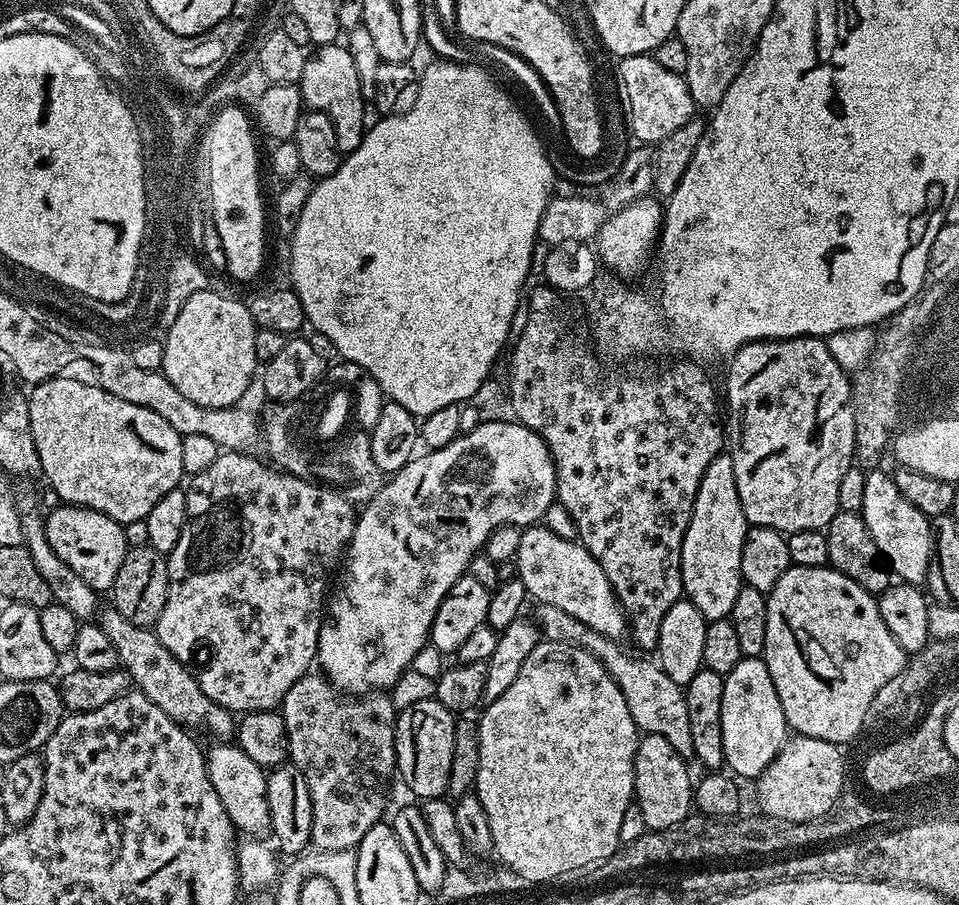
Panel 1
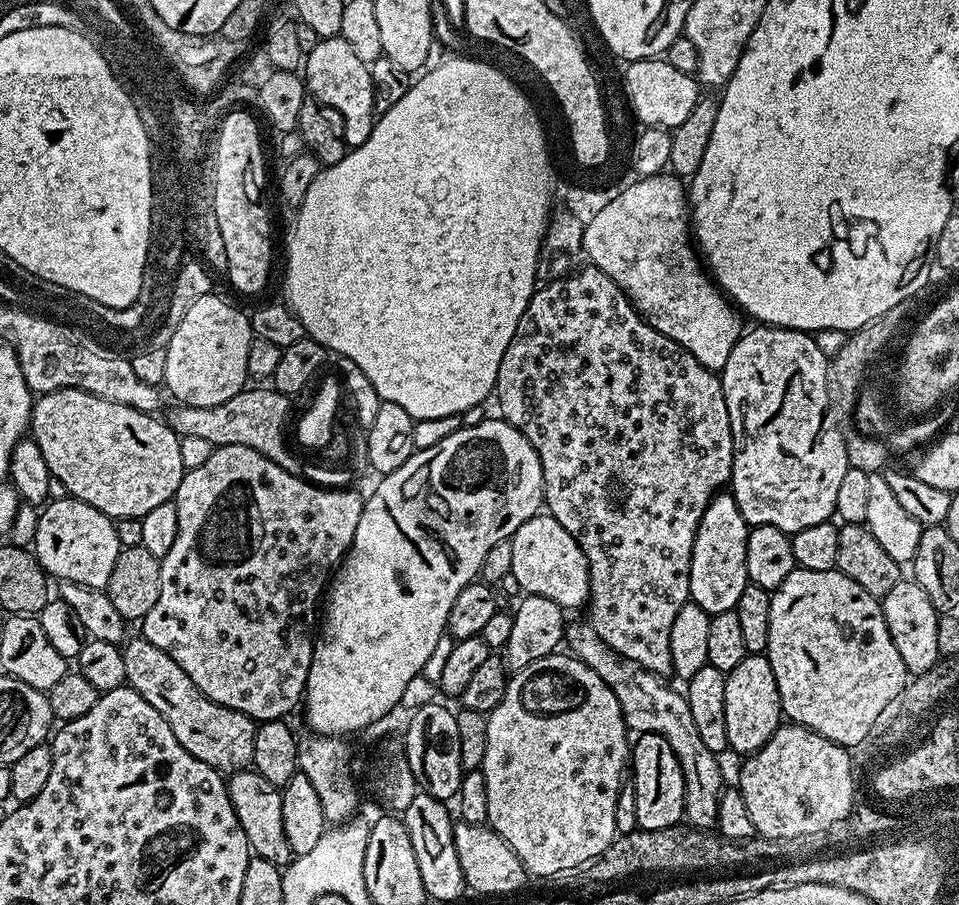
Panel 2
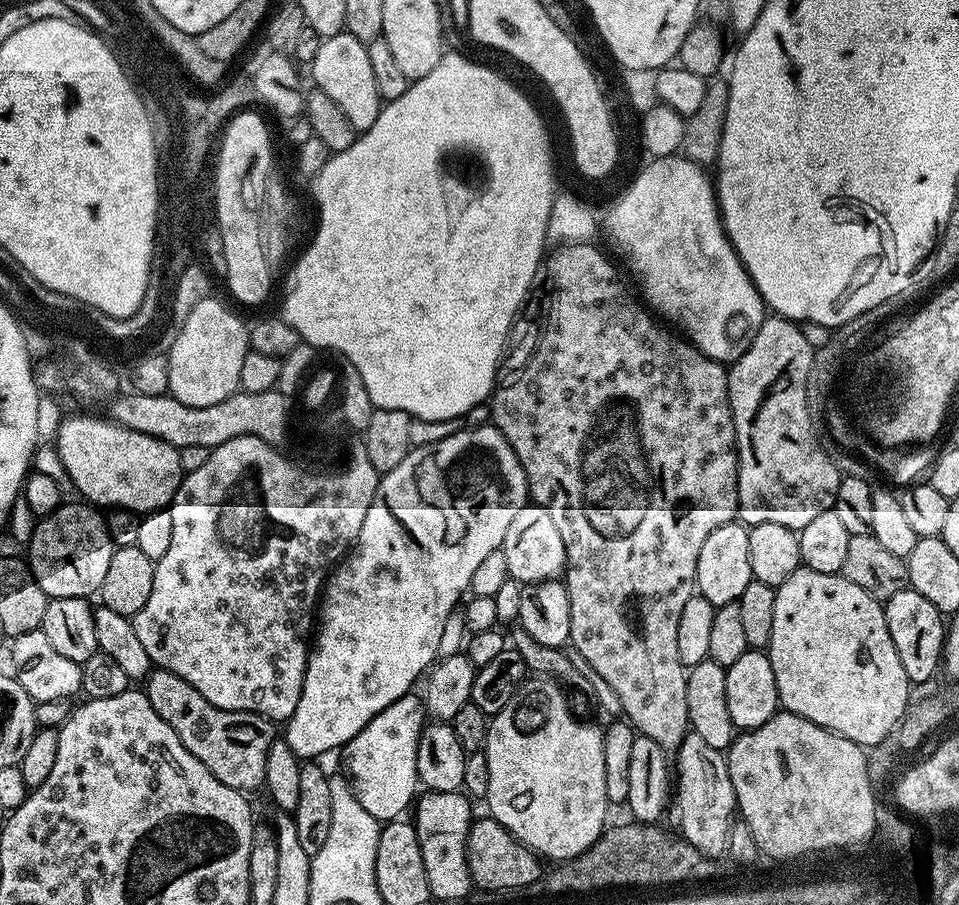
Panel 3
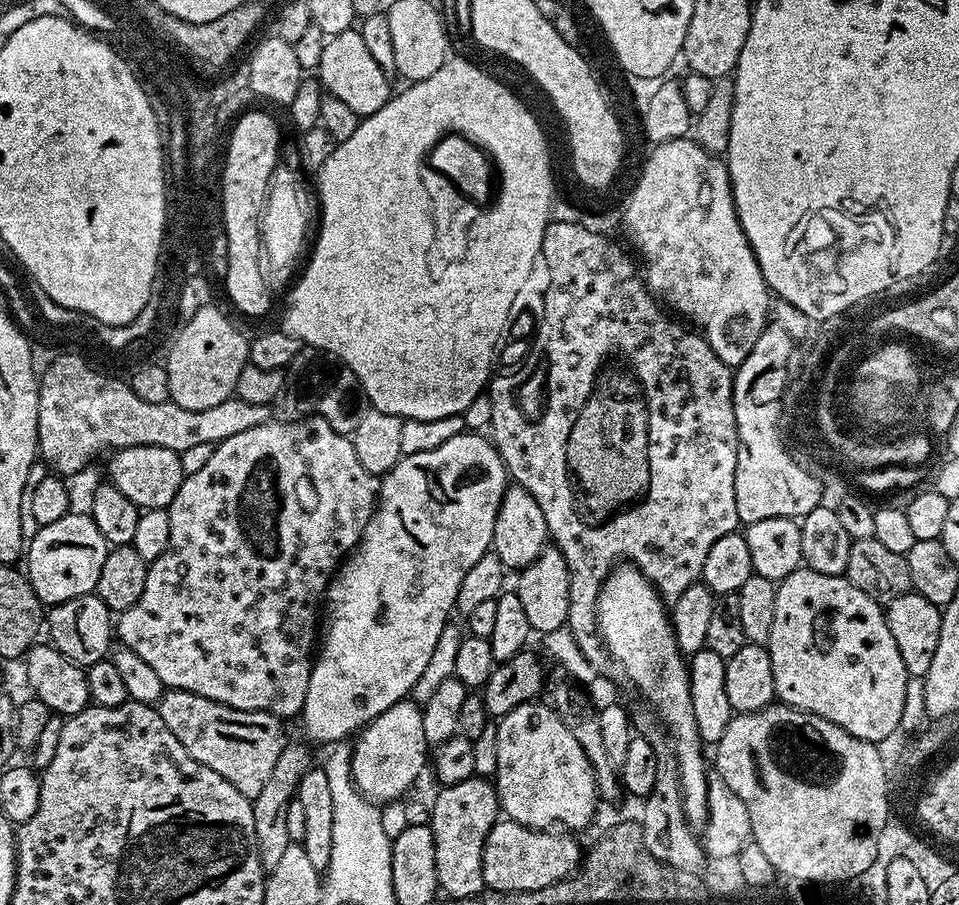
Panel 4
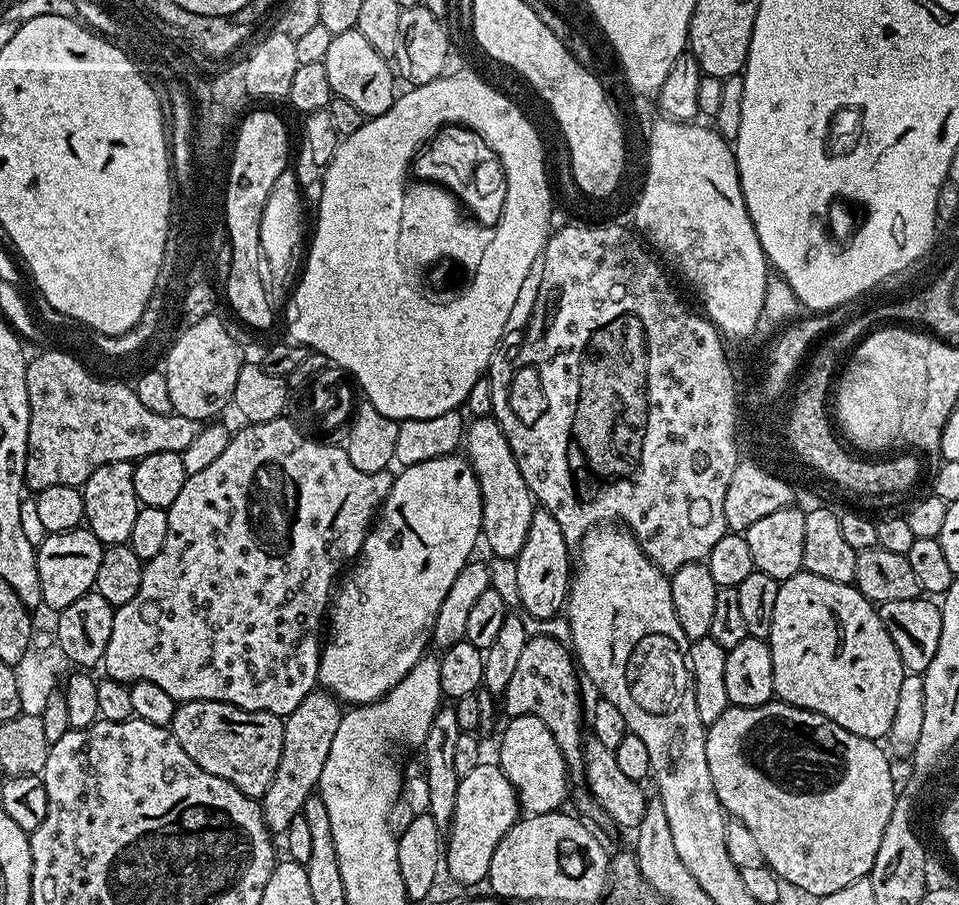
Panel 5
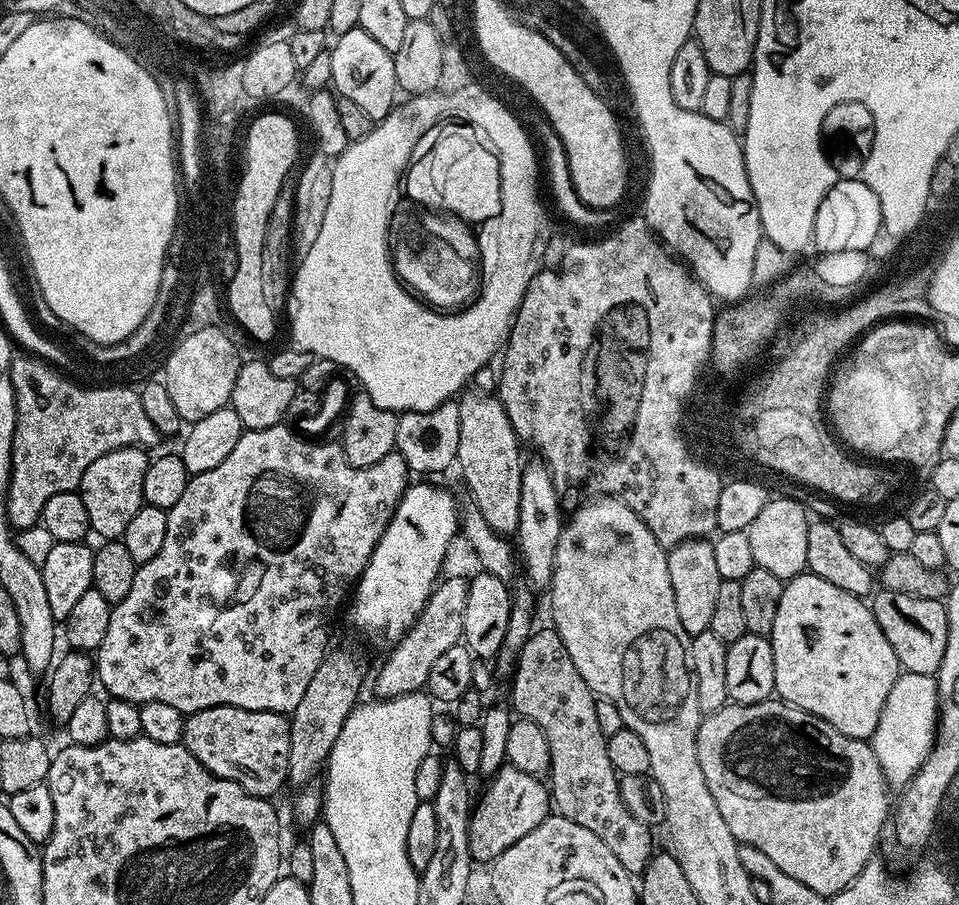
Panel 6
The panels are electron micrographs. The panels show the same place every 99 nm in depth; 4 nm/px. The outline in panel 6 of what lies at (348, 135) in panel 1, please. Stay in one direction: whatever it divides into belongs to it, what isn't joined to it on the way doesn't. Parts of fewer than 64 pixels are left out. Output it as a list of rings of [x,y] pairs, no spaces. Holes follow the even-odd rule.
[[[359,26],[348,32],[339,33],[335,39],[336,45],[331,45],[330,48],[332,54],[331,87],[340,96],[350,98],[350,102],[354,102],[358,110],[368,115],[369,121],[385,120],[392,113],[398,100],[393,53],[378,46],[378,42],[374,42],[374,38],[370,38],[370,34],[366,34]]]

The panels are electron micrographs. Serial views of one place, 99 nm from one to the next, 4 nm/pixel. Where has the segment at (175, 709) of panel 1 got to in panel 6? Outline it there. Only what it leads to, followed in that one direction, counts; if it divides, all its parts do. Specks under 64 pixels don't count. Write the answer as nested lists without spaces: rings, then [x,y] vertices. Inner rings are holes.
[[[214,706],[187,713],[184,747],[198,758],[207,772],[242,786],[250,794],[272,798],[286,784],[290,759],[290,720],[279,712],[242,710],[238,706]]]

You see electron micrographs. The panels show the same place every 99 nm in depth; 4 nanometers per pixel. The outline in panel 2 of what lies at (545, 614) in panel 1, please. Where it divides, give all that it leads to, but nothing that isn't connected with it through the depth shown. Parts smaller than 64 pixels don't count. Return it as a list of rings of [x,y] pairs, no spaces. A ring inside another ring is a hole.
[[[587,622],[569,623],[564,629],[564,640],[566,648],[568,644],[567,651],[586,662],[586,666],[590,666],[590,670],[594,670],[594,674],[598,674],[598,678],[602,678],[602,682],[606,682],[614,690],[622,708],[624,723],[633,733],[656,733],[669,742],[670,750],[674,750],[674,758],[678,758],[678,766],[682,766],[684,820],[694,828],[715,829],[719,818],[719,800],[726,781],[724,772],[716,761],[719,760],[717,753],[707,748],[699,737],[687,697],[681,691],[679,693],[666,685],[668,683],[663,677],[639,669],[634,661],[606,646],[606,642],[598,638],[598,634]]]

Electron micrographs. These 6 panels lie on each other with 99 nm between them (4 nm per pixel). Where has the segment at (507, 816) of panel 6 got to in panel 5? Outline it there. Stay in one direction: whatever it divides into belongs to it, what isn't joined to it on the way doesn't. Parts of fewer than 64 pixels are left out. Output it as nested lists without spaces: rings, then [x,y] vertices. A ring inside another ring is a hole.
[[[482,762],[461,776],[458,786],[458,802],[454,802],[452,822],[446,832],[446,851],[442,860],[446,872],[460,884],[481,884],[488,879],[490,858],[498,850],[498,842],[521,819],[520,798],[516,795],[510,778],[501,770],[499,763]]]

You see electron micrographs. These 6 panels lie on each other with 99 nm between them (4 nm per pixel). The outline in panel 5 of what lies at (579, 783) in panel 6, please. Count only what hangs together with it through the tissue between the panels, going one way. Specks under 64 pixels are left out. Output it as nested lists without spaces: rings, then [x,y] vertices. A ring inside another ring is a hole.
[[[529,635],[525,642],[518,666],[511,675],[510,684],[502,697],[505,717],[533,716],[542,718],[562,750],[569,773],[584,771],[583,748],[586,737],[586,704],[580,701],[578,665],[569,645],[552,636]],[[577,676],[577,677],[576,677]],[[504,703],[504,704],[503,704]]]

